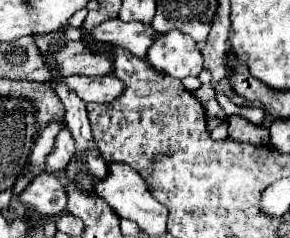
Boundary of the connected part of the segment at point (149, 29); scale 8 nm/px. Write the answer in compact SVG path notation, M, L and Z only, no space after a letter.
M115 18L115 20L107 20L107 22L99 24L99 26L95 26L95 28L91 30L91 34L87 34L87 36L91 36L93 40L99 40L99 42L117 44L117 46L121 46L121 48L127 48L131 54L135 54L135 56L139 56L139 58L145 58L147 48L151 46L155 34L157 34L157 32L153 30L153 26L143 26L141 22L123 22L123 20Z

